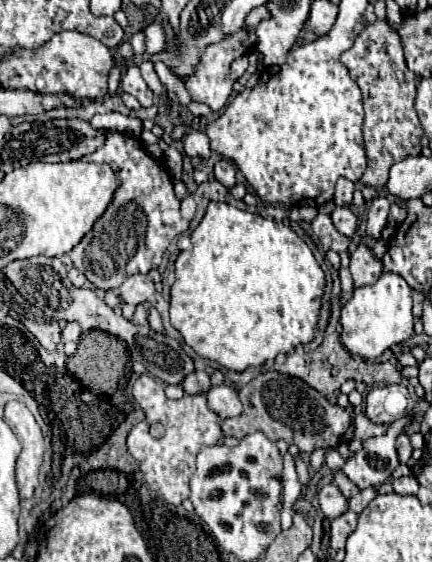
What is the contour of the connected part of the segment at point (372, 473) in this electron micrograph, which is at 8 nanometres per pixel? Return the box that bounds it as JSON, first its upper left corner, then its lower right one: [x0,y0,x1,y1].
[343,412,413,489]

